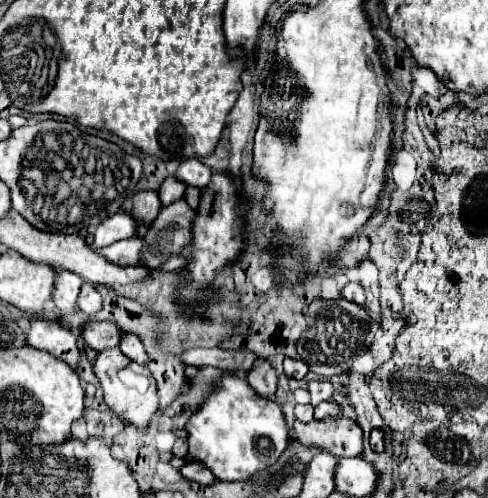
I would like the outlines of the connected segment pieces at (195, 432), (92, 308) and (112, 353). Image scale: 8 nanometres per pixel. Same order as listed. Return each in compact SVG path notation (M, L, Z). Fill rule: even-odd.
M224 373L212 385L206 401L184 425L188 431L188 457L202 461L218 481L244 481L274 465L288 445L288 427L280 405L260 397L246 379Z
M84 283L82 289L80 289L80 295L78 295L78 301L76 301L76 307L80 311L84 311L86 315L96 315L98 309L102 309L102 295L100 291L90 285L90 283Z
M102 349L102 351L98 351L98 357L92 361L92 371L102 385L106 405L114 413L124 417L128 423L146 431L150 419L158 411L156 385L154 385L154 379L150 377L150 371L146 369L146 365L138 365L138 363L126 359L120 349Z

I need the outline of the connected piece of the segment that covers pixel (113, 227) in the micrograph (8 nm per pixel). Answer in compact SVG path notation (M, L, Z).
M114 213L112 217L104 219L96 231L94 231L94 247L106 247L114 241L128 239L136 231L136 221L130 217L130 213Z

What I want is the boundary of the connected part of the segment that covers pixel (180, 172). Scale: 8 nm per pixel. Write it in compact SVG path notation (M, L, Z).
M190 157L186 161L182 161L182 165L176 169L174 177L178 181L182 181L184 185L190 185L190 187L206 187L210 183L210 177L212 177L212 169L206 167L204 163L200 163L196 157Z

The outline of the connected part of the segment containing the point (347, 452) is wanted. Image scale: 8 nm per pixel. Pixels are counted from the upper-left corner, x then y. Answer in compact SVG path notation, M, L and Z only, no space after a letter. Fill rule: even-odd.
M324 417L320 421L294 421L296 441L304 447L324 449L334 457L358 457L362 453L362 429L348 417Z

